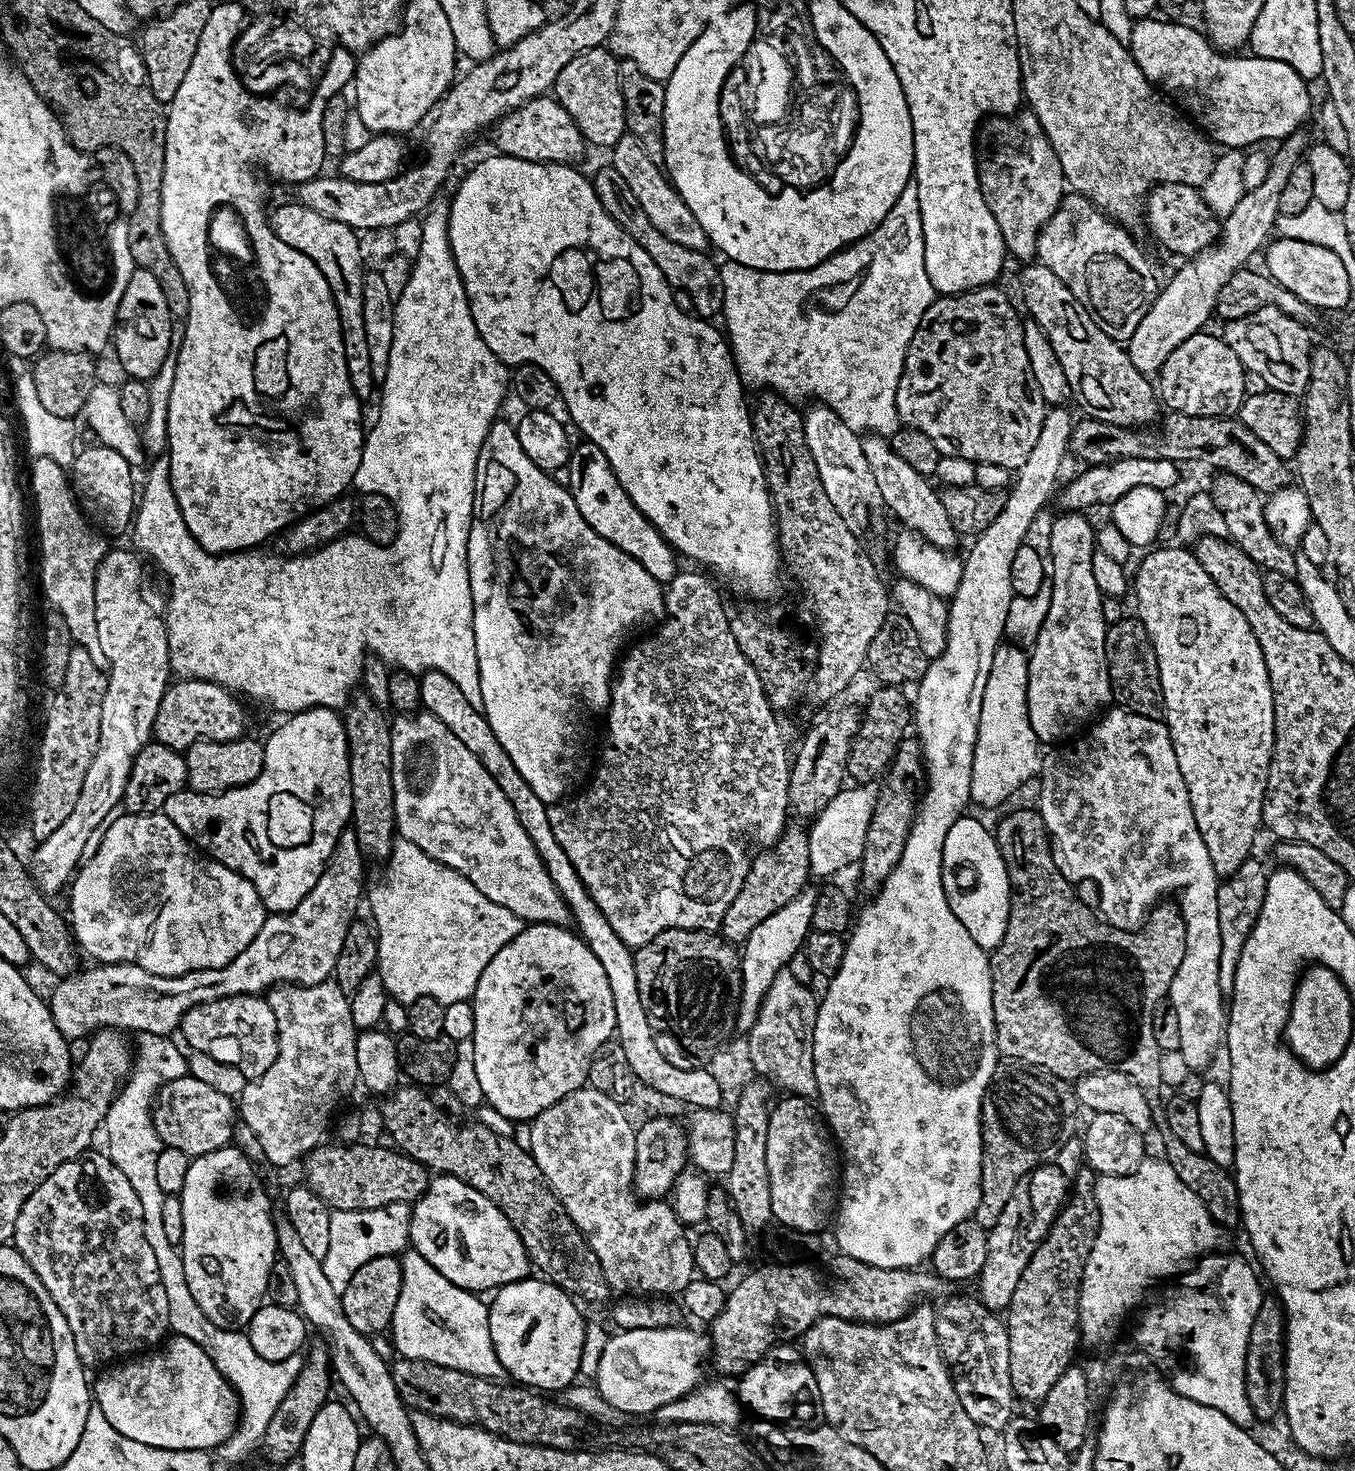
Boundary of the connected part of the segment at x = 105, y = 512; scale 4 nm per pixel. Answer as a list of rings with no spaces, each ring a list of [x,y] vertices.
[[[99,442],[92,447],[81,447],[77,451],[74,471],[70,476],[71,487],[76,503],[97,529],[105,533],[120,532],[131,525],[134,509],[138,504],[138,488],[137,485],[132,485],[132,472],[133,464],[126,462],[126,458],[118,454],[118,450],[110,450]]]

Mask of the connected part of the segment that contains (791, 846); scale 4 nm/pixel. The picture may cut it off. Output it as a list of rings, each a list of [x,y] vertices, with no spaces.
[[[785,823],[784,832],[776,843],[757,851],[751,857],[748,873],[742,882],[742,890],[738,890],[738,898],[730,902],[722,921],[722,935],[733,945],[743,945],[758,922],[766,922],[774,910],[782,910],[798,893],[805,891],[807,880],[810,880],[812,863],[810,862],[811,839],[800,824]]]

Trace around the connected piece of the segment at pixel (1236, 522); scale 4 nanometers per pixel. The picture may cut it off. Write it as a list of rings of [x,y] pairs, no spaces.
[[[1220,474],[1210,487],[1212,501],[1218,506],[1222,518],[1226,518],[1228,536],[1232,543],[1237,544],[1263,571],[1280,573],[1295,579],[1297,576],[1297,555],[1293,549],[1285,548],[1278,538],[1266,526],[1264,517],[1265,497],[1252,484],[1246,483],[1242,478],[1229,474]]]

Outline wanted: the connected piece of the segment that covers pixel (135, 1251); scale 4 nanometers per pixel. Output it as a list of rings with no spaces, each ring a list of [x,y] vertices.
[[[89,1151],[76,1160],[67,1160],[65,1164],[58,1166],[58,1170],[54,1170],[54,1174],[50,1174],[50,1178],[46,1178],[46,1182],[42,1182],[42,1186],[38,1186],[38,1190],[34,1190],[34,1194],[30,1194],[30,1198],[26,1198],[26,1206],[22,1206],[22,1214],[18,1214],[14,1237],[15,1248],[20,1251],[22,1258],[26,1258],[26,1262],[31,1268],[37,1270],[48,1268],[48,1276],[46,1272],[48,1291],[52,1293],[58,1310],[62,1310],[62,1318],[66,1318],[66,1322],[70,1326],[70,1334],[74,1338],[74,1346],[78,1350],[78,1358],[88,1370],[100,1367],[103,1369],[105,1366],[115,1365],[125,1358],[147,1353],[149,1350],[155,1349],[170,1332],[168,1327],[170,1305],[166,1303],[166,1289],[163,1288],[162,1278],[158,1274],[158,1262],[154,1259],[154,1250],[150,1250],[150,1242],[146,1242],[146,1230],[142,1222],[142,1202],[138,1202],[138,1194],[134,1194],[134,1186],[130,1186],[126,1174],[122,1174],[122,1170],[118,1170],[118,1166],[114,1166],[114,1162],[107,1154],[103,1151],[96,1151]]]

